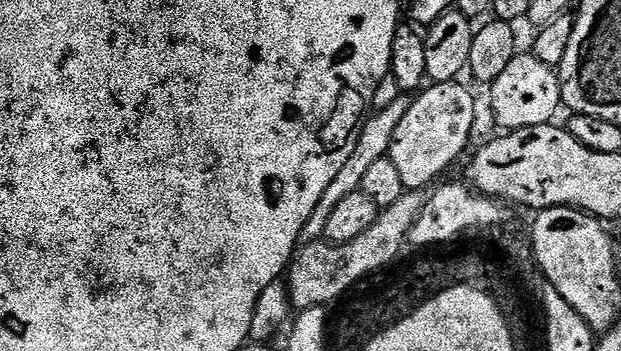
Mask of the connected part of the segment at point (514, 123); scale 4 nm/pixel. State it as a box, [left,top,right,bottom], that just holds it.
[489,53,563,131]

